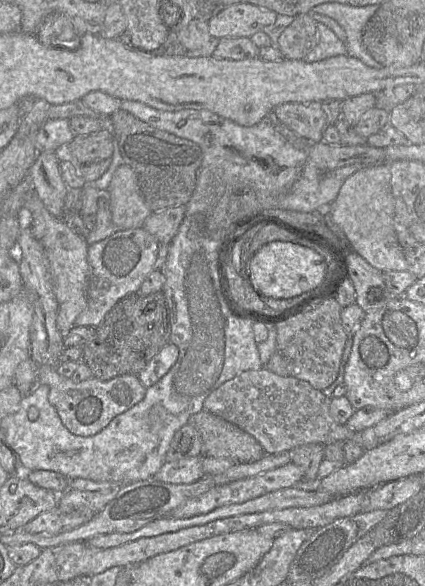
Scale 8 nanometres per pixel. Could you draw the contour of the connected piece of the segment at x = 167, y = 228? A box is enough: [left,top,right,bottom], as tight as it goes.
[143,206,186,245]

